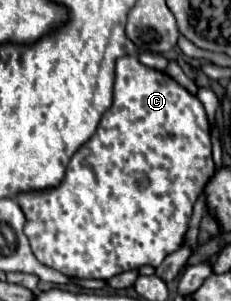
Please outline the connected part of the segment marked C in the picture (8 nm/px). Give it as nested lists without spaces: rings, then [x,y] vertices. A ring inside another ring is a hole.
[[[123,56],[115,68],[113,104],[103,114],[89,142],[71,158],[63,182],[45,192],[17,196],[17,204],[25,214],[23,232],[41,264],[71,278],[109,280],[147,264],[157,268],[165,256],[183,246],[193,204],[213,174],[209,120],[197,96],[189,94],[169,74],[143,66],[137,56]],[[143,178],[149,180],[147,188],[137,184]]]

